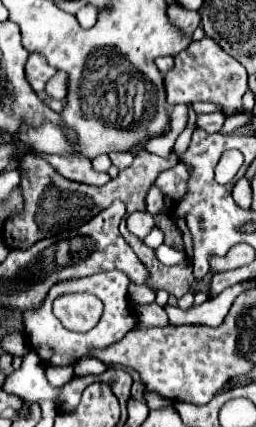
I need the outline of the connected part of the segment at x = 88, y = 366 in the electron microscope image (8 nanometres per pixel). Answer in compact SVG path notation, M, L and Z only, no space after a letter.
M81 359L81 361L75 363L73 369L75 369L75 375L77 375L77 377L79 377L79 375L87 375L87 373L101 375L101 373L105 373L107 369L111 369L111 365L101 363L101 361L97 361L97 359Z

